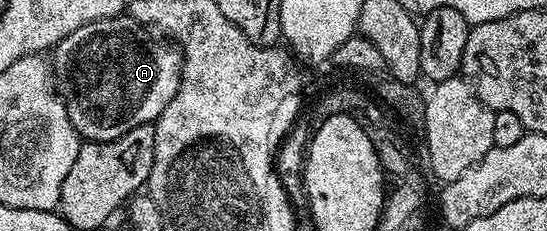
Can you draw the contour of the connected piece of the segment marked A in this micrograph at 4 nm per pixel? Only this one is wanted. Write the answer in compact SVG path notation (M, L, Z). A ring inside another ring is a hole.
M125 18L100 19L98 23L75 29L75 33L63 37L63 41L59 41L51 51L51 67L56 78L57 75L61 78L62 85L69 87L73 79L77 79L77 87L63 91L65 108L77 134L90 143L118 139L131 129L152 124L160 117L167 101L175 97L181 84L183 56L180 50L172 42L152 39L135 20Z

